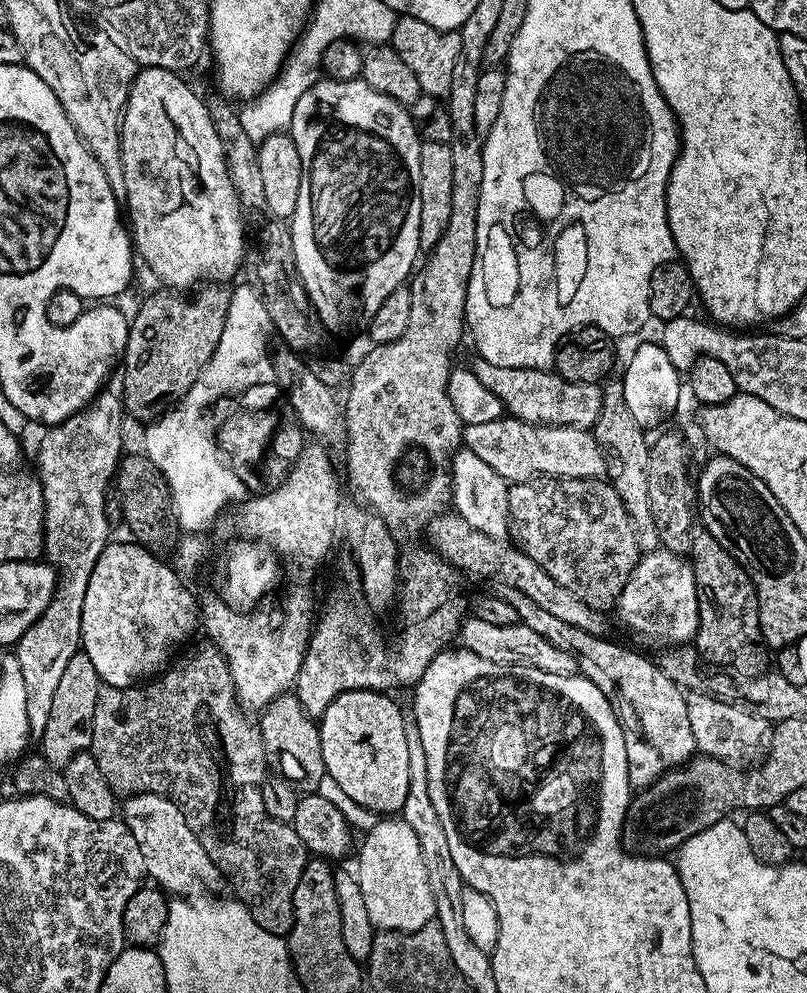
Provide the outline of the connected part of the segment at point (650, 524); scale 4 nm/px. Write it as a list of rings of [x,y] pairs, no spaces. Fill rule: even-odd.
[[[609,379],[603,385],[604,396],[602,398],[601,414],[597,418],[594,435],[604,445],[605,449],[610,450],[611,459],[615,464],[614,475],[611,477],[610,483],[616,489],[618,498],[622,498],[622,502],[628,511],[628,517],[631,518],[632,524],[636,528],[636,541],[641,553],[647,554],[657,551],[661,547],[658,530],[654,522],[654,514],[650,514],[650,454],[648,453],[650,440],[649,437],[644,437],[647,436],[645,429],[640,428],[638,422],[634,422],[634,417],[630,415],[630,410],[626,406],[623,379],[611,380]]]

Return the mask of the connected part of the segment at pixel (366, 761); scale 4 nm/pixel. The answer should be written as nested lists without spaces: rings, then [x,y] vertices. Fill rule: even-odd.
[[[354,690],[353,692],[343,692],[334,698],[334,702],[330,702],[330,706],[326,706],[326,710],[318,718],[320,725],[320,741],[322,742],[322,762],[324,763],[324,771],[338,782],[343,792],[356,802],[359,806],[375,814],[400,814],[404,811],[404,803],[406,802],[406,793],[410,790],[410,746],[406,746],[406,726],[409,721],[404,717],[404,712],[398,705],[392,701],[391,695],[383,692],[372,692],[370,690]]]

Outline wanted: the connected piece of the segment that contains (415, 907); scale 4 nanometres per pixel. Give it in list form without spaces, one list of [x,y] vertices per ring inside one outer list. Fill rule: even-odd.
[[[380,818],[372,829],[365,831],[364,845],[360,848],[360,861],[354,867],[354,875],[362,890],[362,899],[366,901],[366,910],[370,913],[373,928],[381,932],[413,932],[436,919],[434,890],[430,890],[430,878],[426,862],[422,860],[422,849],[418,846],[418,837],[403,818]]]

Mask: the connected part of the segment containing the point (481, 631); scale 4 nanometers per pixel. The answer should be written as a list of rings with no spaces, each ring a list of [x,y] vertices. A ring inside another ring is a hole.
[[[474,614],[463,621],[459,630],[459,639],[463,647],[469,648],[478,658],[486,658],[495,664],[502,664],[513,670],[542,670],[546,674],[577,675],[576,657],[572,653],[551,644],[542,634],[530,630],[530,626],[519,623],[514,626],[490,626],[490,622],[482,622]]]

